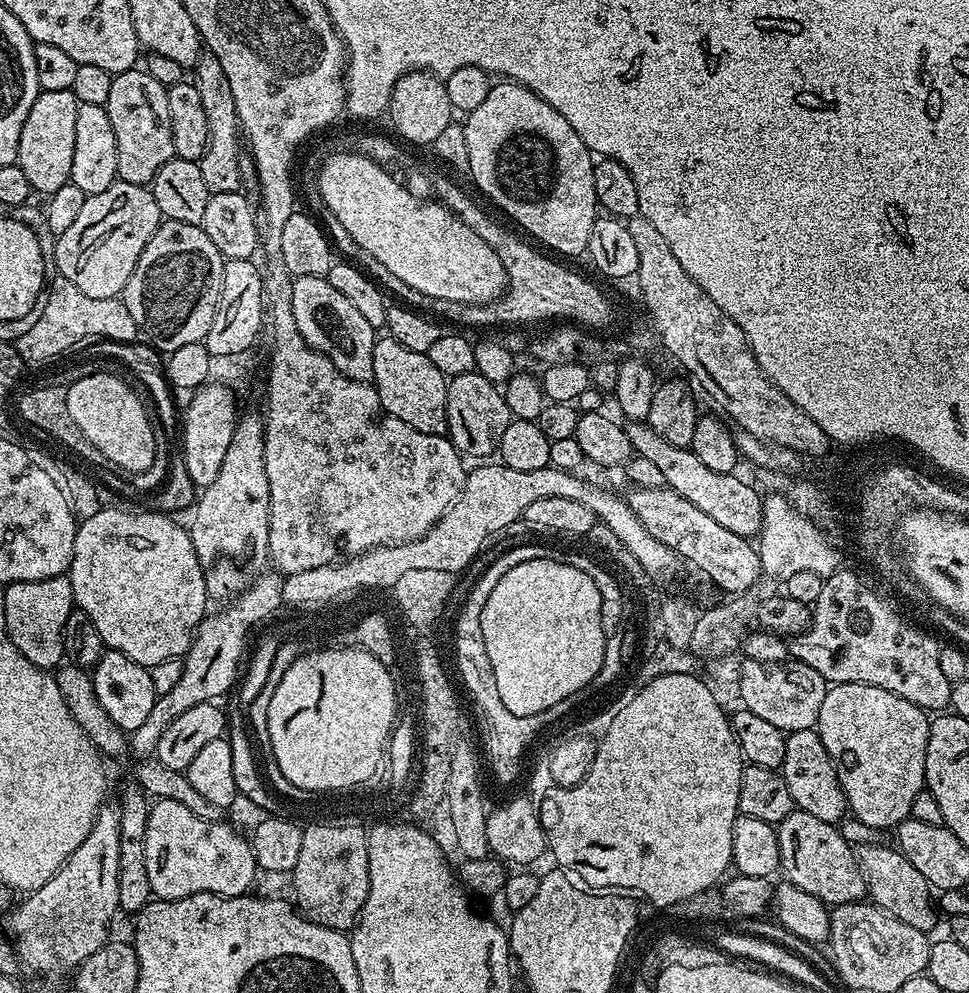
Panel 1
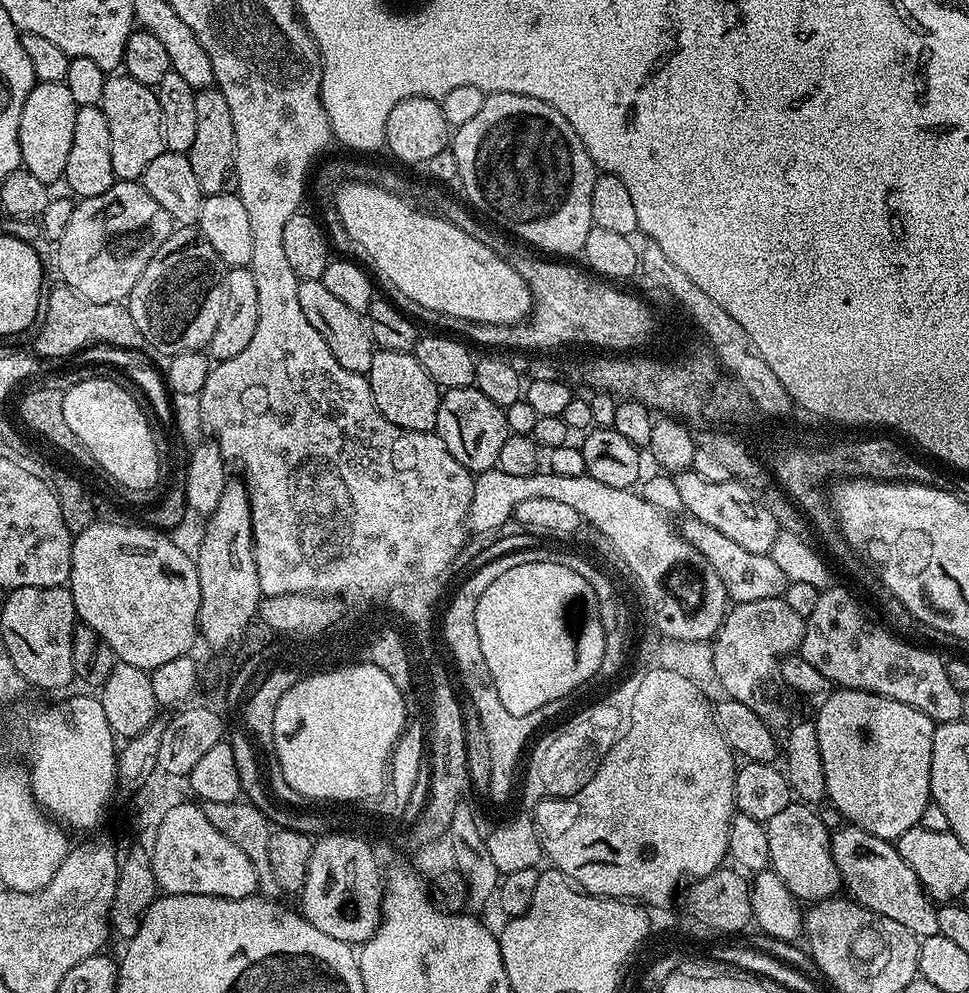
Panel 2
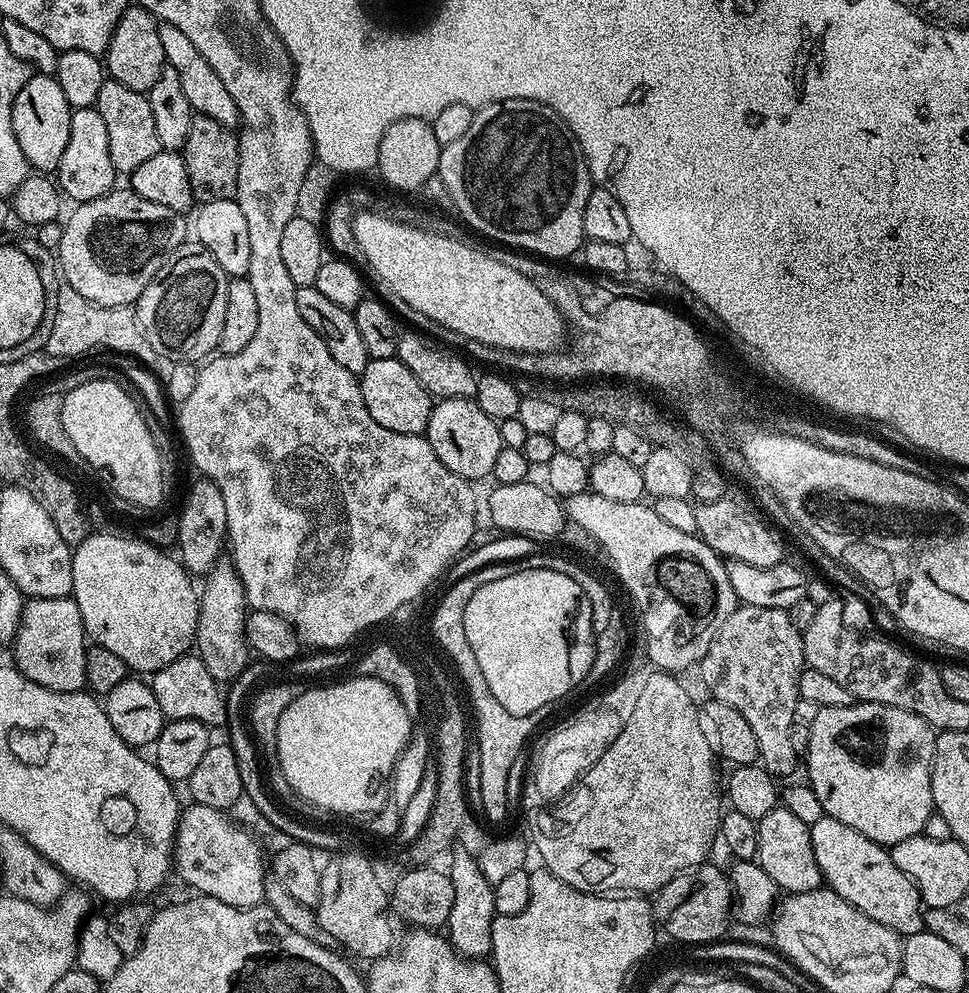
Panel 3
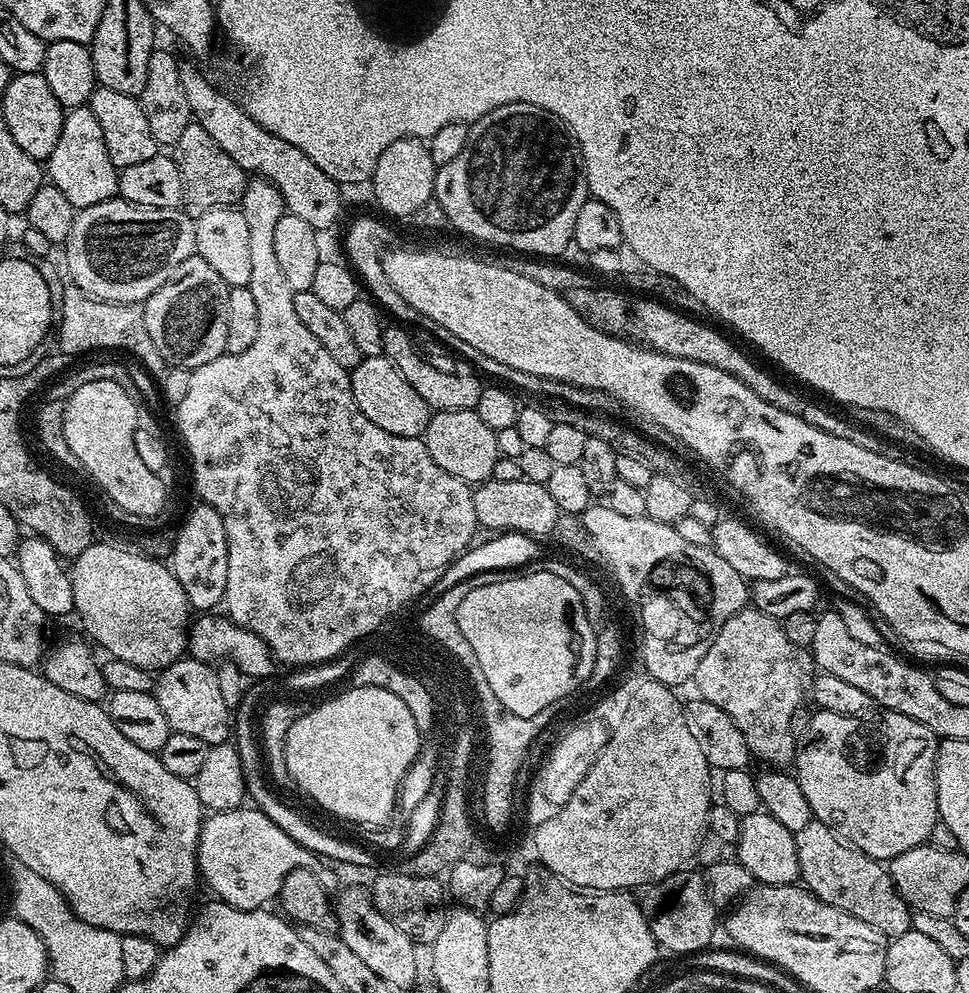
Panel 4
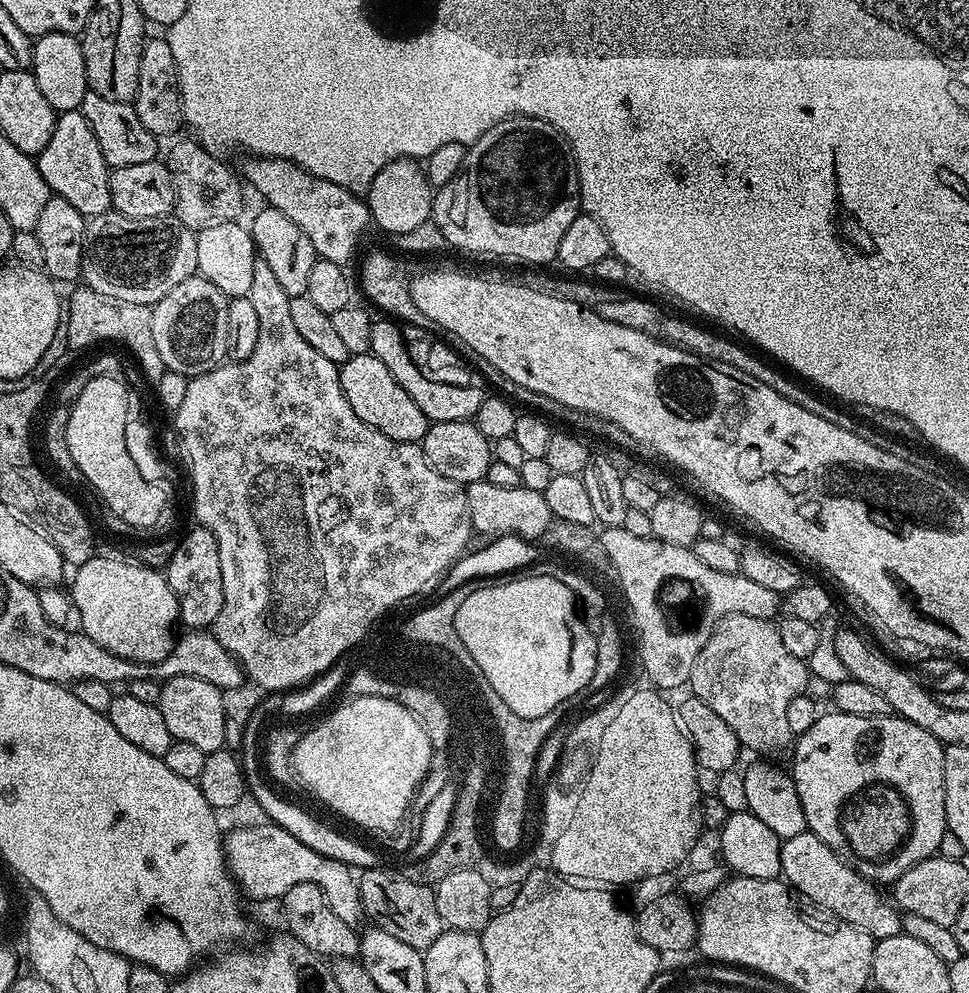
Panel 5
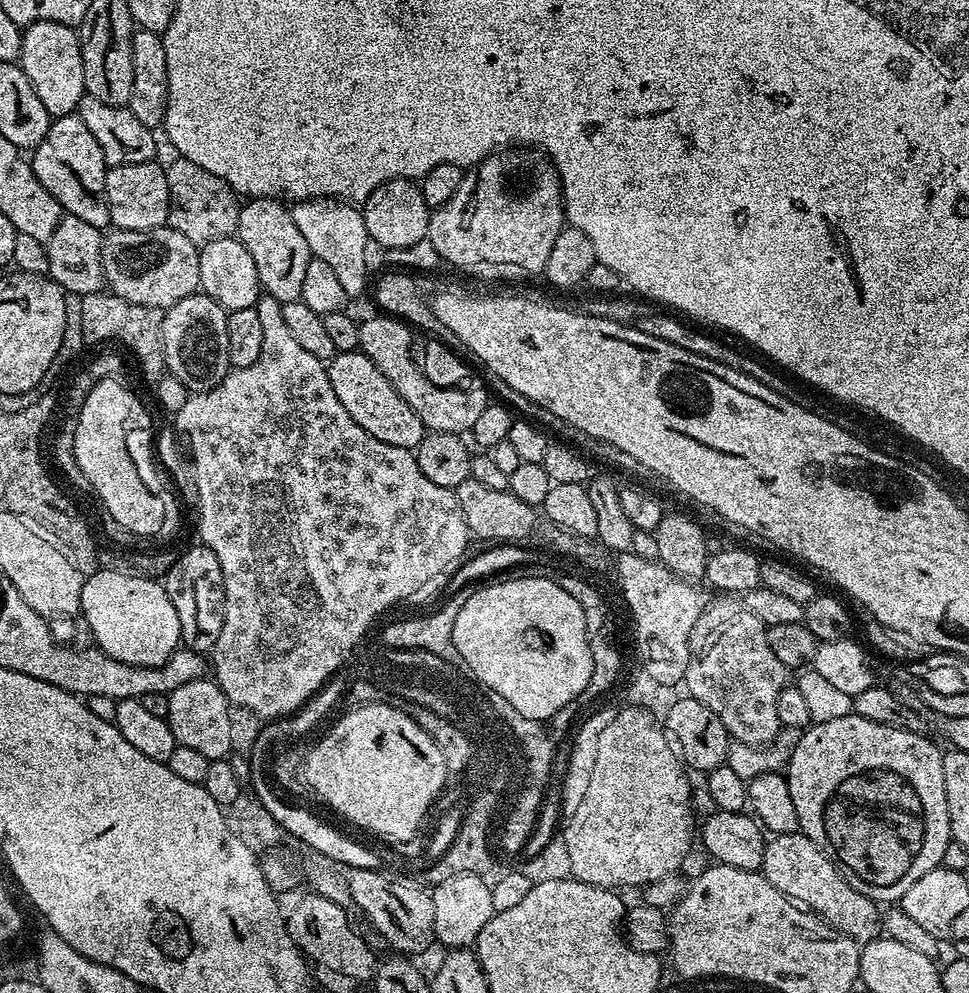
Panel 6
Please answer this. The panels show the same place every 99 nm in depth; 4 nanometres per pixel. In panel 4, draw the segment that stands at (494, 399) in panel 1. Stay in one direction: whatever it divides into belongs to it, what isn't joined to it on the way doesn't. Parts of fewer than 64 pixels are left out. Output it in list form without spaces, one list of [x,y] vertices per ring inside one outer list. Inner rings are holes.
[[[436,410],[432,412],[422,439],[426,450],[430,450],[430,458],[434,458],[446,474],[454,474],[454,478],[475,486],[491,477],[497,460],[501,459],[496,434],[495,430],[486,426],[486,422],[482,422],[482,418],[478,418],[474,410]]]

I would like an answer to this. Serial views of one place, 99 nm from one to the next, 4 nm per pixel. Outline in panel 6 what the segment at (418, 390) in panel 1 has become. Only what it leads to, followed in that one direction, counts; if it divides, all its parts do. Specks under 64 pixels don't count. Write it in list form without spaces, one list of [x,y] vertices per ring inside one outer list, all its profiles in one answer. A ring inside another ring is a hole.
[[[337,352],[327,361],[326,367],[330,386],[334,386],[334,394],[338,394],[338,402],[346,406],[346,414],[350,414],[350,418],[354,418],[354,422],[358,422],[366,434],[374,434],[378,442],[413,450],[424,440],[426,429],[422,418],[418,418],[418,414],[406,406],[398,390],[386,382],[382,370],[378,370],[378,366],[374,366],[364,352]]]

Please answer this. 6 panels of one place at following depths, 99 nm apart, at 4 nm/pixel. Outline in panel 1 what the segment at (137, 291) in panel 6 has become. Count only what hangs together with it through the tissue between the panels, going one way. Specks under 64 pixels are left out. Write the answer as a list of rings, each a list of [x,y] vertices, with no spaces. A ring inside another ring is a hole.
[[[122,179],[93,196],[85,196],[82,211],[66,234],[55,237],[56,269],[61,276],[70,278],[82,294],[89,298],[117,298],[123,293],[146,242],[162,223],[158,202],[143,184],[131,184]]]

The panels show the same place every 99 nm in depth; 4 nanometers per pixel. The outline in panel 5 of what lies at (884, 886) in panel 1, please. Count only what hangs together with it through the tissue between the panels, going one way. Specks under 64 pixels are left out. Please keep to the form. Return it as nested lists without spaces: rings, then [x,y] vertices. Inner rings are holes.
[[[804,831],[783,841],[780,845],[780,853],[782,854],[780,870],[783,879],[809,905],[870,934],[875,941],[901,935],[901,913],[889,903],[886,896],[884,901],[884,896],[880,893],[883,891],[873,881],[855,872],[848,865],[847,860],[837,856],[834,850],[830,850],[830,846],[826,846],[826,842],[822,842],[822,838],[818,838],[813,832]]]

